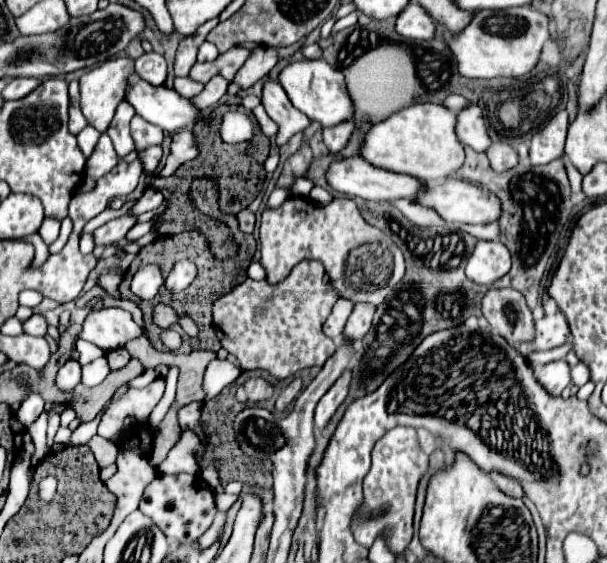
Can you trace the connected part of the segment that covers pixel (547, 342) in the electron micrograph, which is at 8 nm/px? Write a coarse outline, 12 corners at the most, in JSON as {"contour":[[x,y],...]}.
{"contour":[[561,310],[535,320],[535,338],[519,350],[557,348],[571,338]]}

